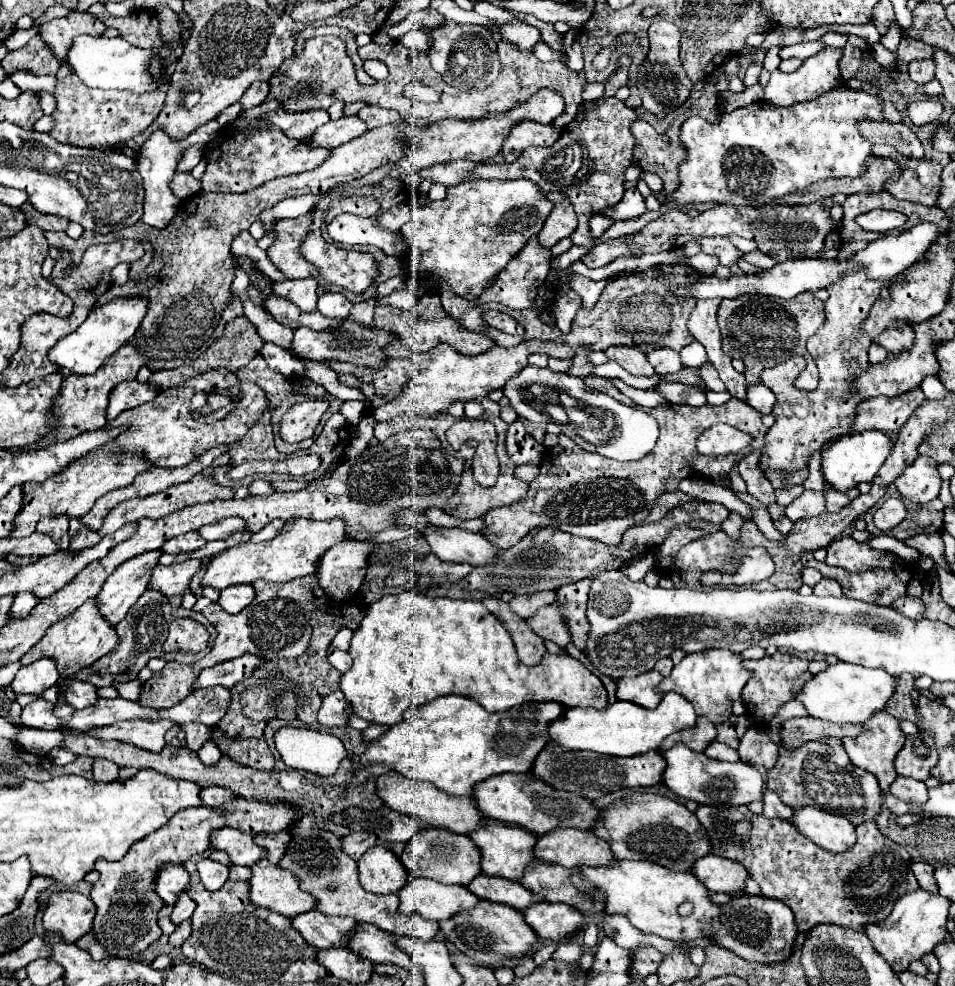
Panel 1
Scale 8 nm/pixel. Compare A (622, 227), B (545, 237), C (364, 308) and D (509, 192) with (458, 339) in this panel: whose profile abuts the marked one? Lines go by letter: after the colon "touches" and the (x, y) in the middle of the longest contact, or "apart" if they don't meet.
A: apart
B: apart
C: touches (373, 315)
D: touches (432, 289)

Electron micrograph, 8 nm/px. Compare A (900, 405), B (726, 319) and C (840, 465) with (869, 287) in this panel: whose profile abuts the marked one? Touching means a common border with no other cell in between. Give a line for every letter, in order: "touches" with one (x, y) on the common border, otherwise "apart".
A: touches (855, 415)
B: touches (779, 363)
C: touches (833, 439)

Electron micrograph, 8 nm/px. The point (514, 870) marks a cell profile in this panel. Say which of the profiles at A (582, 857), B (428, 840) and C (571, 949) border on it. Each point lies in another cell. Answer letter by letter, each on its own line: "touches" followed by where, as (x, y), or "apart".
A: touches (534, 848)
B: touches (480, 853)
C: apart

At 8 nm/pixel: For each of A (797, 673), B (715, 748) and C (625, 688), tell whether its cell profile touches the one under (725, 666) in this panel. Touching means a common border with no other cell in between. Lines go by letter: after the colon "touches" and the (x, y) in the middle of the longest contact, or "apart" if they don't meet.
A: touches (748, 678)
B: apart
C: touches (658, 686)

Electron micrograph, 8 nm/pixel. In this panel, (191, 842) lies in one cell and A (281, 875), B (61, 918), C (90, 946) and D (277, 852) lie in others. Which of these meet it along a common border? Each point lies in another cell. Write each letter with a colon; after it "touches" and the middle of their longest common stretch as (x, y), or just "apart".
A: apart
B: touches (94, 914)
C: touches (102, 944)
D: touches (269, 834)

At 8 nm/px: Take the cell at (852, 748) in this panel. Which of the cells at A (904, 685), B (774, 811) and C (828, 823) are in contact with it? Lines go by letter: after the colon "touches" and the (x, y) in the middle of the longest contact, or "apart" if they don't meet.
A: touches (891, 715)
B: apart
C: apart

